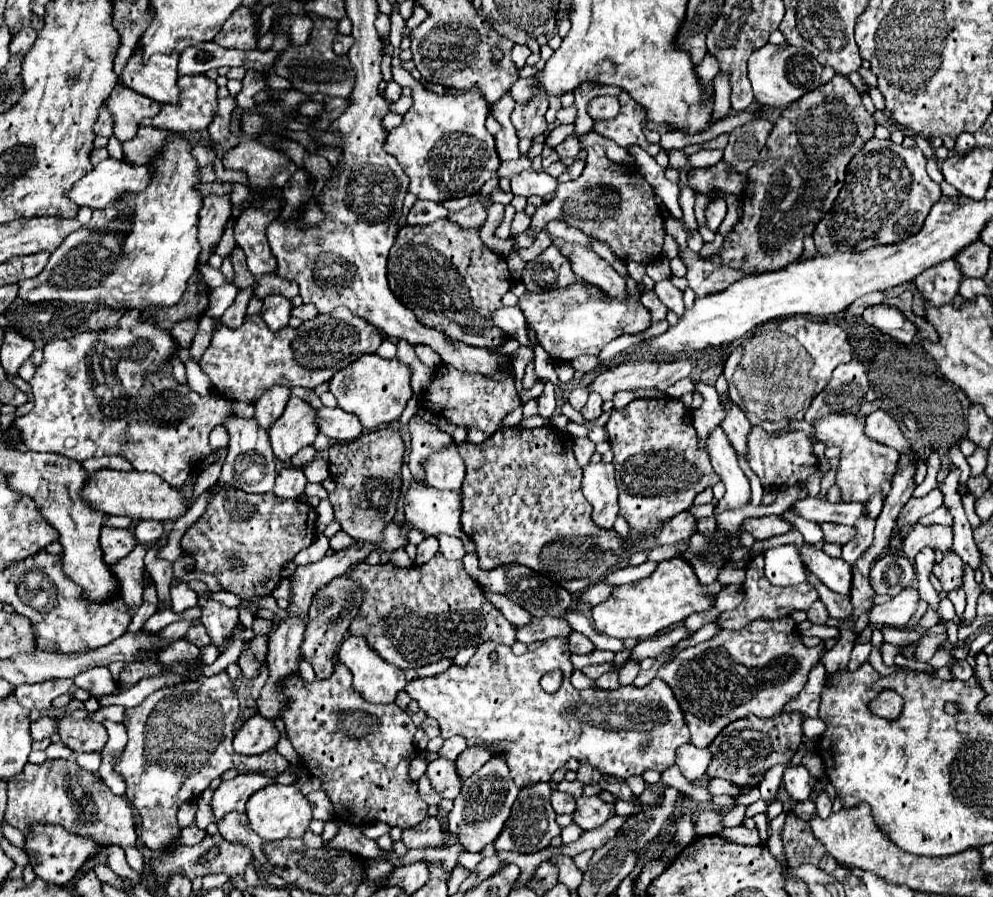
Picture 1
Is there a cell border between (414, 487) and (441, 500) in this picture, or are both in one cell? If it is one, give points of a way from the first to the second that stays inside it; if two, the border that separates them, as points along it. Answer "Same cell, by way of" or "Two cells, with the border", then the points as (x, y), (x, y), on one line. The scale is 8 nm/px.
Same cell, by way of (426, 498)

